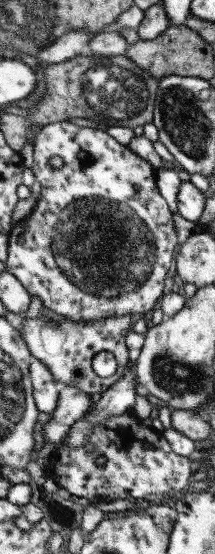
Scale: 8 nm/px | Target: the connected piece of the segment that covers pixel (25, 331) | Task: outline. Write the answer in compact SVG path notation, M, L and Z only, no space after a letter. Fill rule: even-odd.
M120 315L120 317L104 317L98 319L98 321L88 321L88 323L86 323L86 321L73 322L72 320L66 319L62 321L62 323L58 323L52 321L52 319L44 319L44 317L42 317L42 319L23 317L21 329L18 333L22 336L22 340L26 342L26 346L28 346L28 350L33 358L46 366L46 368L50 370L50 374L56 378L57 382L62 382L62 384L68 386L74 386L88 394L88 406L86 407L86 411L84 411L84 414L86 414L86 412L90 412L90 410L94 408L93 398L96 399L100 397L104 390L109 389L109 387L123 375L122 371L125 369L125 363L128 360L125 337L126 333L130 331L134 319L135 316L133 315ZM101 351L111 353L114 356L114 360L116 360L116 369L114 373L108 377L99 377L94 374L90 366L94 355Z

